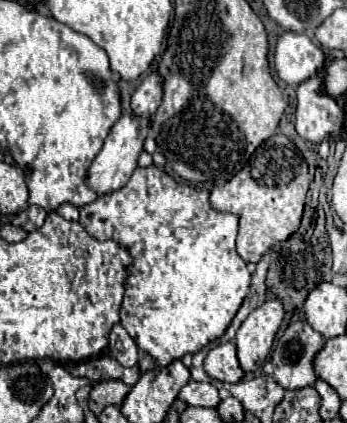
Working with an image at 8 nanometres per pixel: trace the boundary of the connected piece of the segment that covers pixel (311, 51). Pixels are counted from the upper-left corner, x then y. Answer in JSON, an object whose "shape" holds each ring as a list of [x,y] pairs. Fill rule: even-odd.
{"shape":[[[283,33],[275,49],[275,69],[287,85],[301,85],[325,65],[325,53],[307,35]]]}

